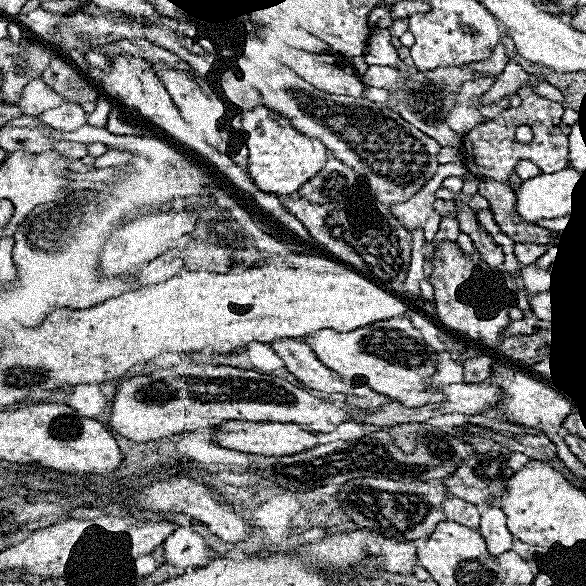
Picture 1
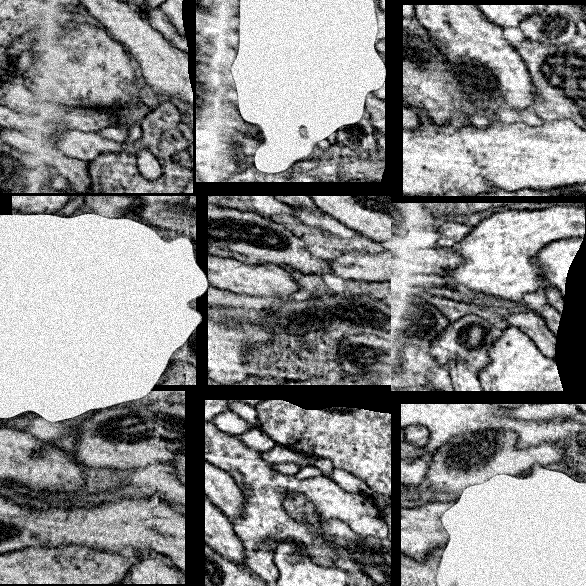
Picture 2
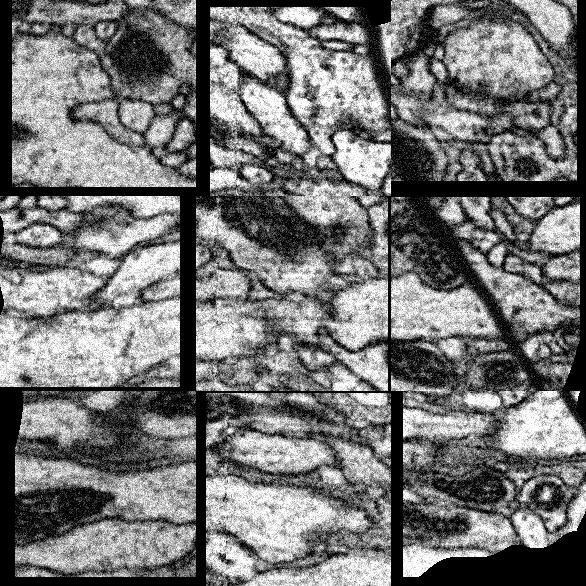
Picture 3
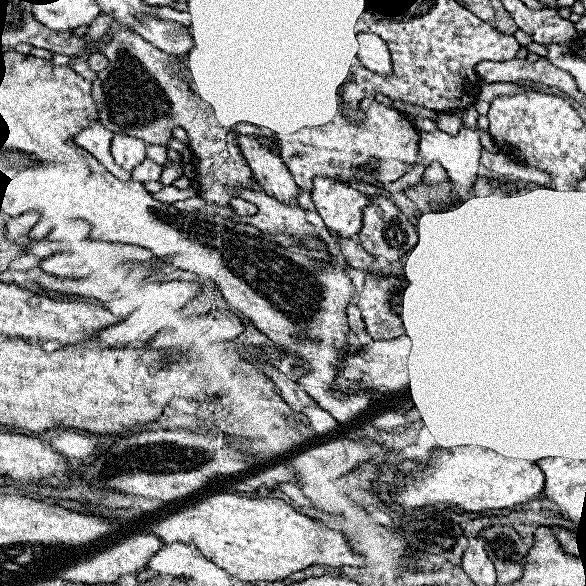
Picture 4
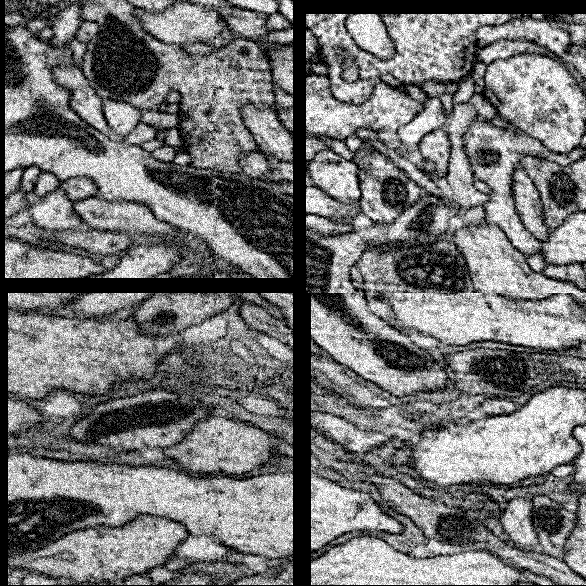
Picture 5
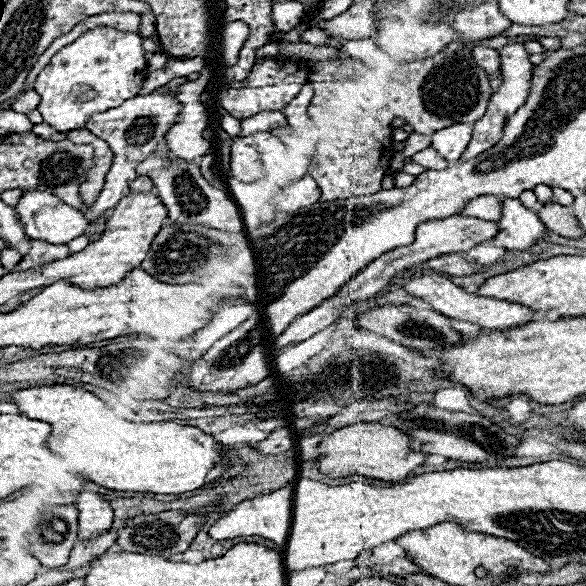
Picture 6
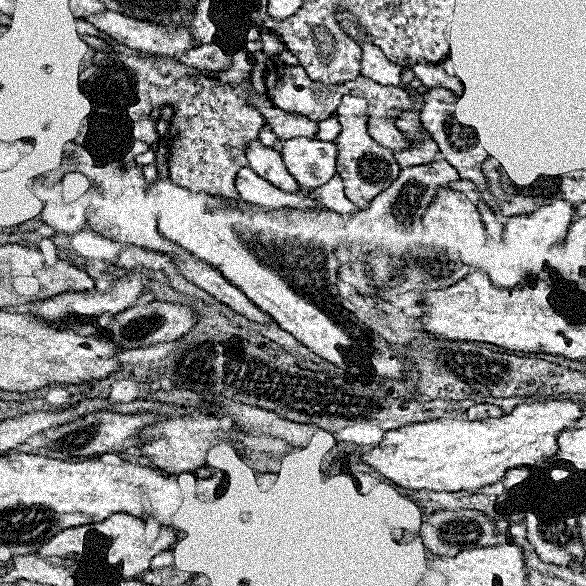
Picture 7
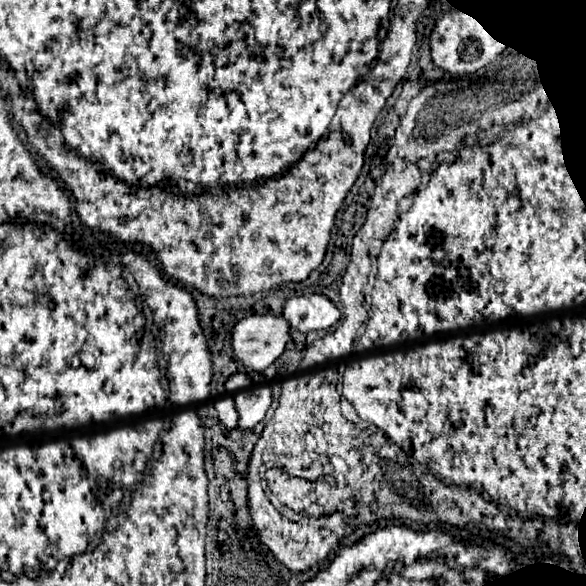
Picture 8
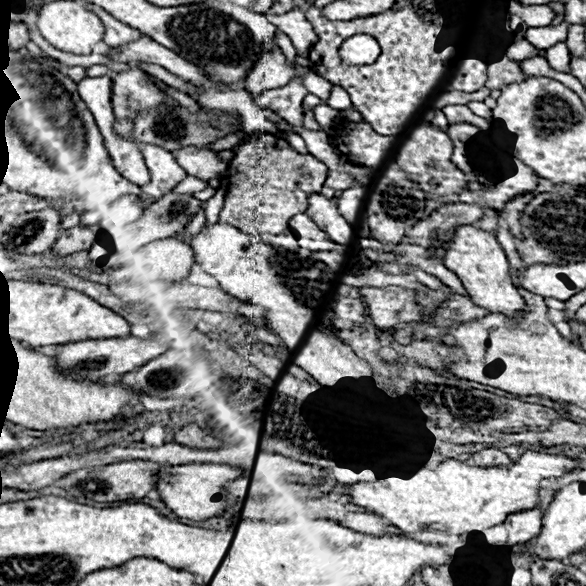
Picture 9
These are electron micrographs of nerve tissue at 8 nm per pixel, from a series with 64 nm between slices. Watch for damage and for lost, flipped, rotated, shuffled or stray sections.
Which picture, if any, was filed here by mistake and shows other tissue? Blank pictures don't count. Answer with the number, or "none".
8

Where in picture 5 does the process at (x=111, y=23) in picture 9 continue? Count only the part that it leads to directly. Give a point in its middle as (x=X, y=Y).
(x=125, y=64)

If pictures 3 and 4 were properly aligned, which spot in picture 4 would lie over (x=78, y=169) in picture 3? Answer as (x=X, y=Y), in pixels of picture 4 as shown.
(x=67, y=200)

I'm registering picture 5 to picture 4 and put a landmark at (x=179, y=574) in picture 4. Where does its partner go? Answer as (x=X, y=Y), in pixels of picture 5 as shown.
(x=207, y=562)

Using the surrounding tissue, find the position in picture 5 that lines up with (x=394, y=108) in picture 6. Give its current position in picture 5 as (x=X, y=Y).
(x=179, y=85)

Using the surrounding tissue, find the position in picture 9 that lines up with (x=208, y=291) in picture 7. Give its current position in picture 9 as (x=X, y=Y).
(x=239, y=331)

